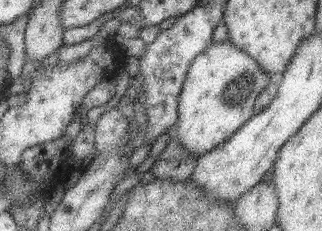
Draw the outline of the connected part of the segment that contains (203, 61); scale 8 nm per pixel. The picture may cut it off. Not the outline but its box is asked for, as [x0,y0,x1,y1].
[177,40,271,158]

